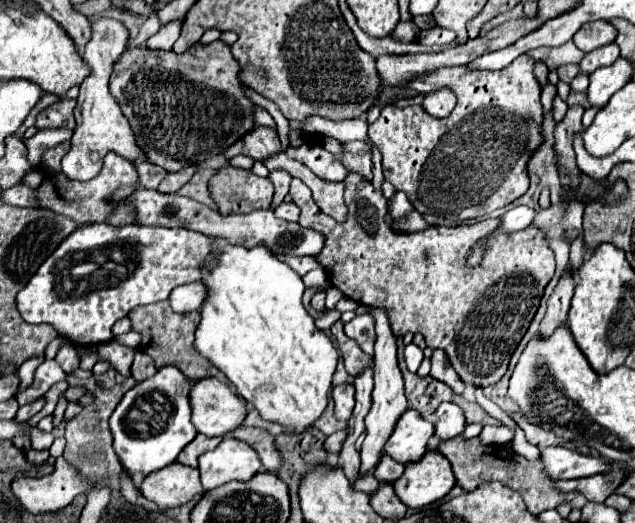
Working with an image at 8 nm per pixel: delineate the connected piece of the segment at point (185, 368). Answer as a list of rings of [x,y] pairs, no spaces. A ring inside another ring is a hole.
[[[150,305],[142,307],[140,321],[136,325],[136,331],[142,335],[140,351],[150,355],[156,363],[156,369],[162,369],[166,365],[178,367],[190,381],[198,381],[204,377],[216,377],[218,369],[192,347],[194,343],[194,329],[200,321],[200,313],[174,313],[172,309],[150,309]]]

